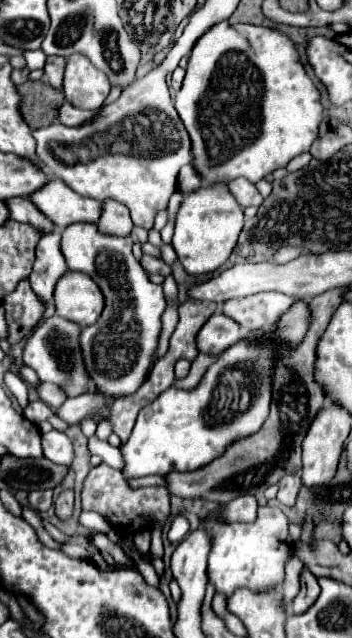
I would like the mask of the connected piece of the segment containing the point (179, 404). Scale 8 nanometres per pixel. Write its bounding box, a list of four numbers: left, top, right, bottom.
[119,342,273,478]

